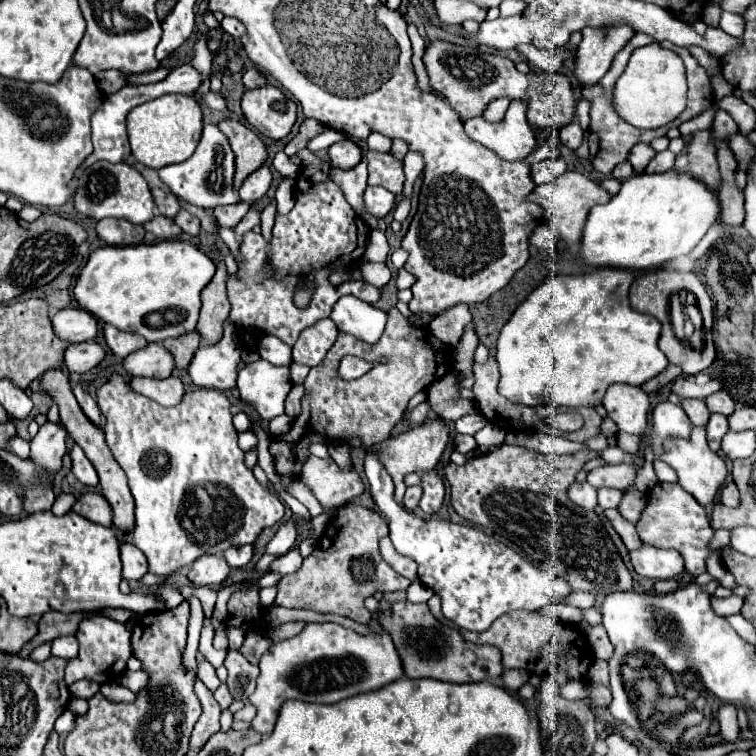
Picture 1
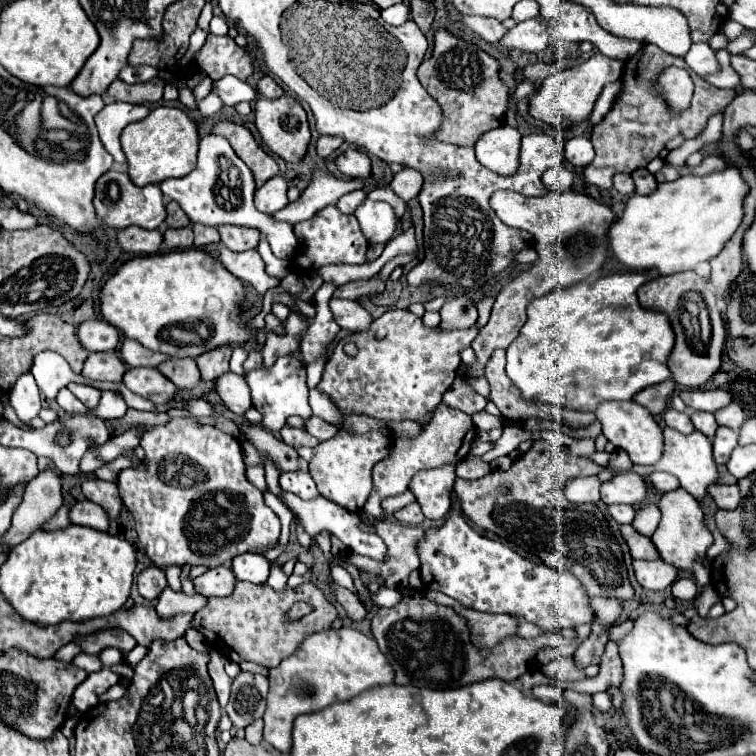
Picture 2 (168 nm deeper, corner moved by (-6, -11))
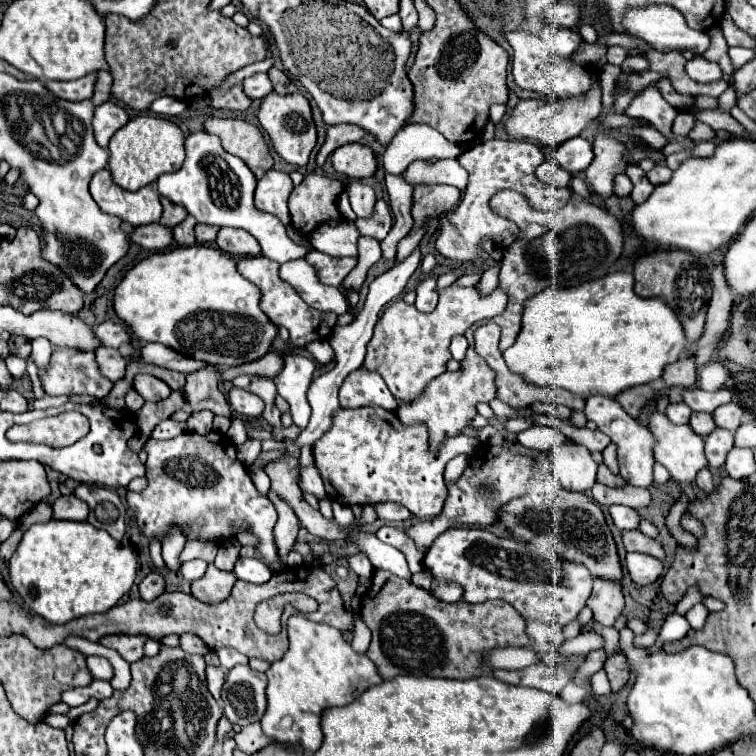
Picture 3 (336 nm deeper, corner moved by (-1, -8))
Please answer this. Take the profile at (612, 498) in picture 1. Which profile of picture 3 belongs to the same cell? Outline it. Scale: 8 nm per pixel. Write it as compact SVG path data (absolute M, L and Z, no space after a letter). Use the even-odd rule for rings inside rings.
M610 506L610 516L620 530L636 530L640 524L640 514L628 506Z

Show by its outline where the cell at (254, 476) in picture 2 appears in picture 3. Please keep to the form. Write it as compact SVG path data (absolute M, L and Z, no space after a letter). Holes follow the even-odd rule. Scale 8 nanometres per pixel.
M246 440L242 446L238 446L238 458L246 464L252 466L256 456L260 454L260 442L258 440Z

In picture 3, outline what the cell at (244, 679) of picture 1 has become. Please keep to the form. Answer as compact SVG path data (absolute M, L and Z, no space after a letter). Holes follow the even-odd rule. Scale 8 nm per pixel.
M234 666L224 682L224 714L232 724L248 726L266 712L266 674L250 666Z

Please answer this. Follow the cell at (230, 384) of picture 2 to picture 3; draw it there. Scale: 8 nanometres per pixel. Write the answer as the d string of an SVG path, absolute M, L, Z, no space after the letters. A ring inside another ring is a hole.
M238 388L230 390L230 406L236 414L244 418L254 418L254 420L260 418L264 410L264 402L256 394L250 394L248 390L238 390Z

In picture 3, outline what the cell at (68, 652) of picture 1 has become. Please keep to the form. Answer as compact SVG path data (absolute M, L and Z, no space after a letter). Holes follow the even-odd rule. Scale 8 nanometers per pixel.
M88 656L88 668L96 680L112 680L114 676L112 664L100 656Z

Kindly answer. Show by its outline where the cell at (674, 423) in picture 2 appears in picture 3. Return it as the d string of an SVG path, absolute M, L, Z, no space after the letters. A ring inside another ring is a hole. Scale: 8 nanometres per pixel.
M680 402L680 404L670 404L670 406L666 408L666 416L668 416L674 424L688 424L690 414L692 414L692 410L690 410L684 402Z

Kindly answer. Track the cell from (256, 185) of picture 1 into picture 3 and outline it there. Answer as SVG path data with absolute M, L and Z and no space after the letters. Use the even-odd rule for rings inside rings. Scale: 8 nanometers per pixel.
M268 170L256 186L254 202L260 210L270 212L278 216L284 224L290 224L290 212L288 212L288 196L292 192L294 184L286 172Z

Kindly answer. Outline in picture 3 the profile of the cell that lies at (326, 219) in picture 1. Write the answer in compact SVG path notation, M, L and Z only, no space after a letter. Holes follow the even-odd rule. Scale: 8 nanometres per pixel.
M338 220L338 222L326 222L322 224L312 236L310 244L328 256L356 256L356 244L358 244L358 230L354 222Z

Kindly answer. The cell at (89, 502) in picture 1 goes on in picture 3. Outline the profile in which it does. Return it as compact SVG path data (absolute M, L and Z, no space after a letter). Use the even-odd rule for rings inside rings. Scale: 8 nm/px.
M60 496L52 504L54 520L76 520L82 522L88 516L88 504L78 500L76 496Z

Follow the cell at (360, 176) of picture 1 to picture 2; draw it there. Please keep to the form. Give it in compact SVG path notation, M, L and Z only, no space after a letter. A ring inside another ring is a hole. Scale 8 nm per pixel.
M357 189L357 191L353 191L353 193L345 193L345 195L341 195L341 199L337 201L337 207L339 207L339 211L343 211L343 213L353 213L353 211L357 209L357 205L359 205L365 197L367 197L367 193L361 191L361 189Z

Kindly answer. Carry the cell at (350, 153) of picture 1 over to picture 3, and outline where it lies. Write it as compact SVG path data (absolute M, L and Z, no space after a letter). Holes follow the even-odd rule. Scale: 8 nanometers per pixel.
M364 144L340 146L332 154L332 164L334 164L336 172L340 172L348 178L354 178L354 180L372 178L378 168L374 152Z

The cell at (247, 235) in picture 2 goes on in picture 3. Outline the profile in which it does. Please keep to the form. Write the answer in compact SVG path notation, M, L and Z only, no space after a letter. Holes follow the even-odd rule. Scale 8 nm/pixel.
M220 228L216 244L222 252L228 252L232 256L258 256L260 254L260 244L256 244L256 238L238 228Z

